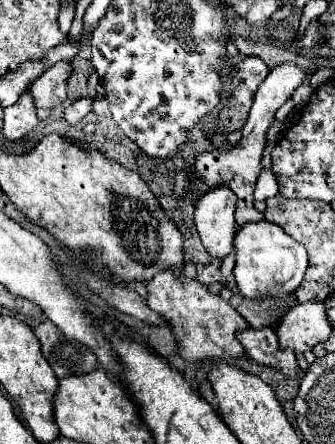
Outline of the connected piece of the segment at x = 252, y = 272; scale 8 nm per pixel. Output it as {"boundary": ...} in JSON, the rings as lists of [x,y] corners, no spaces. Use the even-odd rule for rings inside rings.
{"boundary":[[[270,221],[248,223],[242,229],[238,229],[234,239],[234,251],[236,251],[234,279],[238,291],[248,299],[256,299],[256,297],[278,299],[294,293],[300,287],[304,273],[308,269],[306,249],[290,235],[286,235],[282,227]]]}

